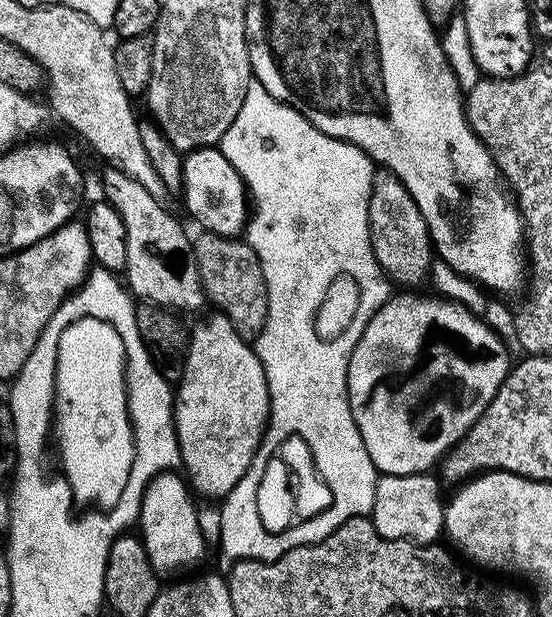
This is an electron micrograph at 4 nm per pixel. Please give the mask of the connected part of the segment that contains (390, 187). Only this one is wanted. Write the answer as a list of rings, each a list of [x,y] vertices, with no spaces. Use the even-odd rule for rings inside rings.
[[[380,170],[372,177],[370,202],[368,203],[368,225],[370,226],[370,242],[374,250],[374,258],[385,276],[393,285],[405,284],[405,289],[412,290],[415,284],[429,279],[434,261],[434,245],[426,218],[422,218],[422,210],[418,210],[418,202],[410,198],[410,190],[394,173]]]

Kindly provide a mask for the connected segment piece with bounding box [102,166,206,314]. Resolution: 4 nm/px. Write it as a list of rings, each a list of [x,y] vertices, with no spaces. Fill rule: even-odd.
[[[105,168],[103,199],[112,204],[114,210],[122,214],[122,222],[126,222],[126,284],[131,295],[149,304],[161,304],[180,314],[198,311],[206,304],[206,297],[190,236],[188,240],[183,226],[164,209],[161,201],[148,193],[142,182],[134,182],[134,178],[119,168]]]

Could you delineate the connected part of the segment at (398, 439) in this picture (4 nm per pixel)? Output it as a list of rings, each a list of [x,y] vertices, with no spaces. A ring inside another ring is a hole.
[[[404,294],[408,296],[393,295],[370,318],[366,330],[362,330],[362,338],[358,346],[350,354],[348,363],[348,401],[354,422],[358,426],[358,434],[362,434],[362,442],[366,442],[366,454],[374,462],[377,473],[385,476],[394,474],[414,474],[415,472],[428,472],[431,464],[443,461],[448,451],[459,442],[474,426],[474,422],[484,413],[486,406],[494,398],[494,394],[502,386],[502,382],[508,377],[510,371],[510,359],[500,336],[488,324],[483,324],[481,317],[471,312],[468,308],[439,295],[412,296],[416,294]]]

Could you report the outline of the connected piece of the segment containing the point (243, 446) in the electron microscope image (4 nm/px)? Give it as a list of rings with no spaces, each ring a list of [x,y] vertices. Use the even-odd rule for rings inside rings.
[[[215,315],[191,329],[184,373],[174,388],[174,415],[180,459],[189,485],[204,496],[223,498],[238,486],[242,474],[250,470],[254,454],[265,443],[270,398],[255,347],[236,333],[224,315]]]

